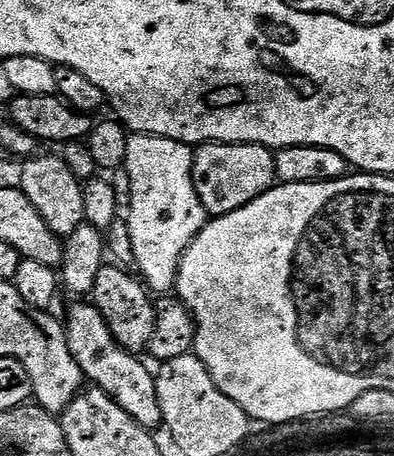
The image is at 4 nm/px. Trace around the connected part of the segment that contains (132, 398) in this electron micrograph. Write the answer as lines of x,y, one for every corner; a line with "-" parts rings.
92,301
76,302
79,303
71,307
69,315
63,318
67,344
71,348
71,356
75,356
75,364
79,364
86,379
96,389
111,396
111,400
115,400
115,404
119,404
119,408
123,408
123,412
131,416
131,420
135,420
150,432
156,431
156,426
162,425
162,420
154,371
152,369
149,371
137,359
140,357
134,356
118,344
115,336
111,336
107,328
107,320
103,320
99,308
94,306

